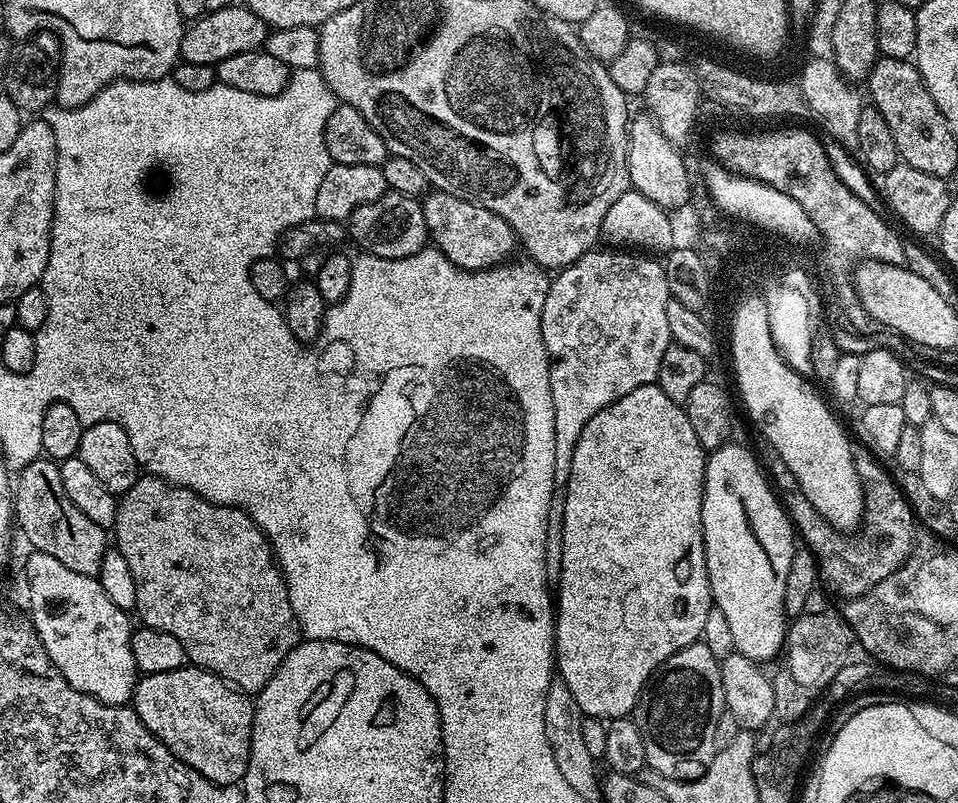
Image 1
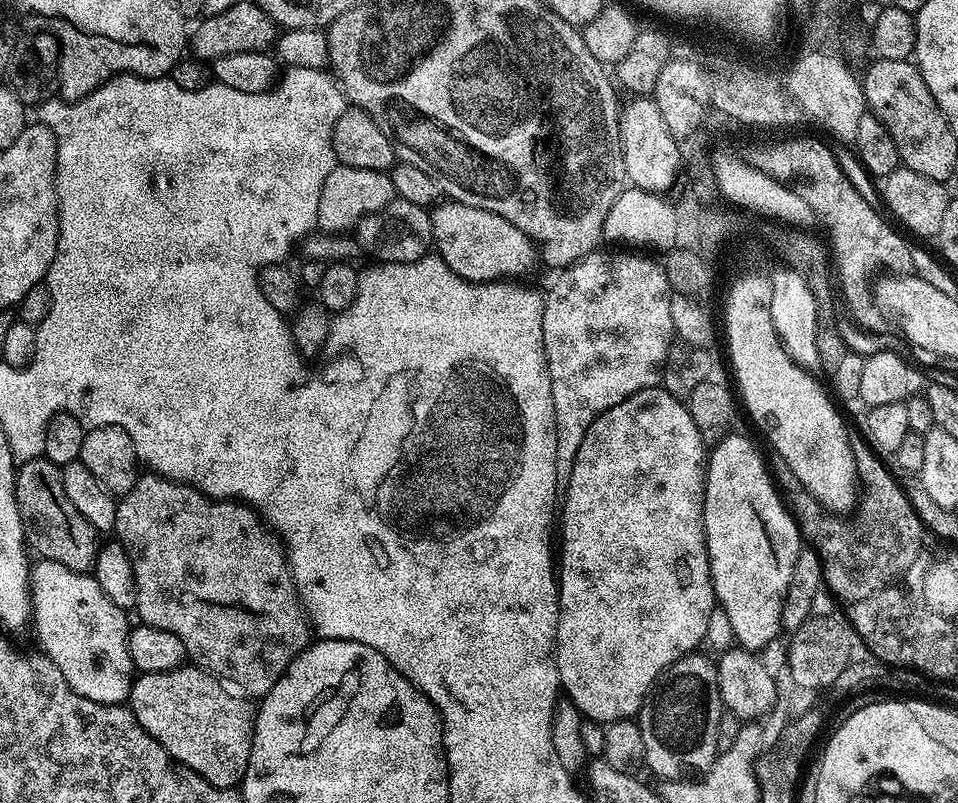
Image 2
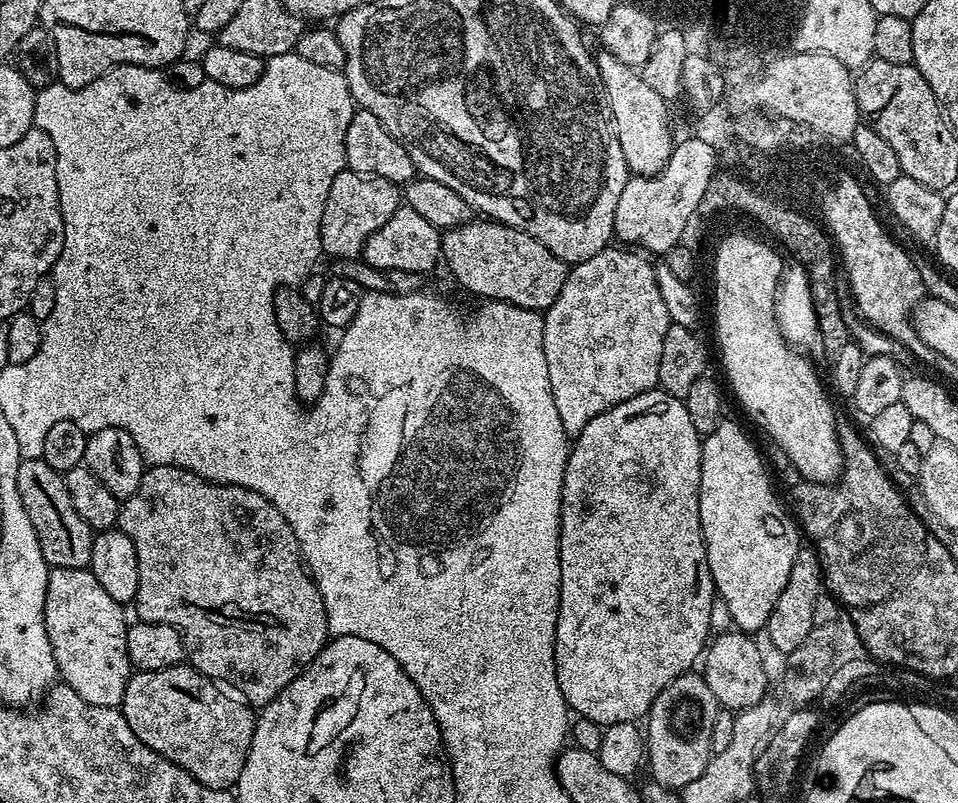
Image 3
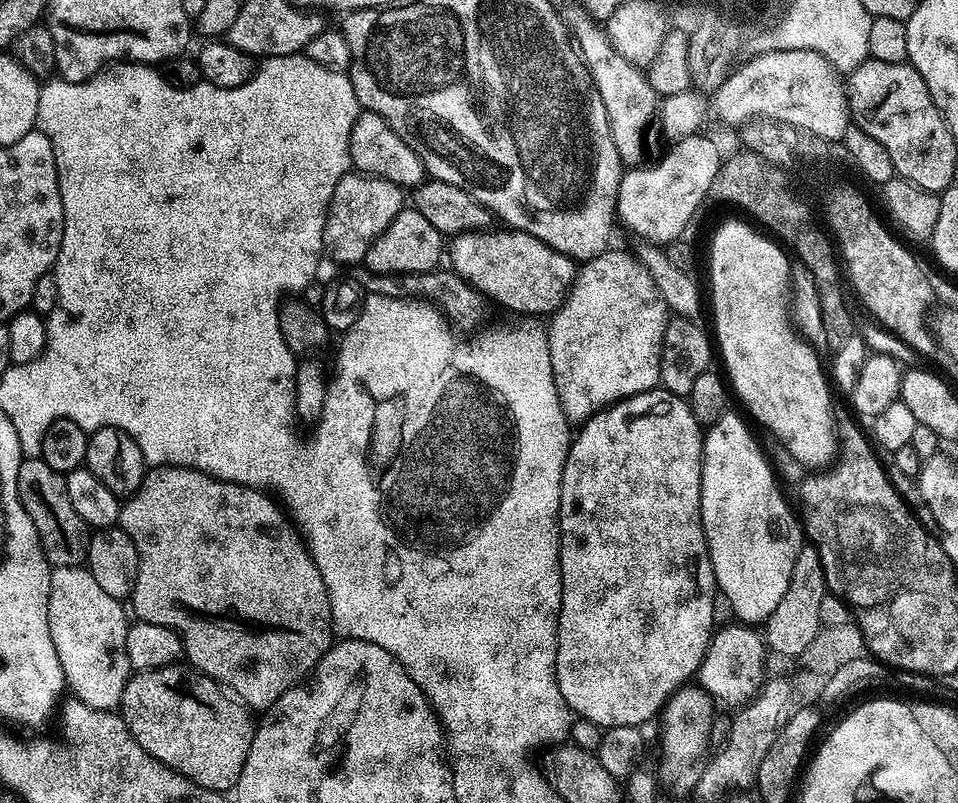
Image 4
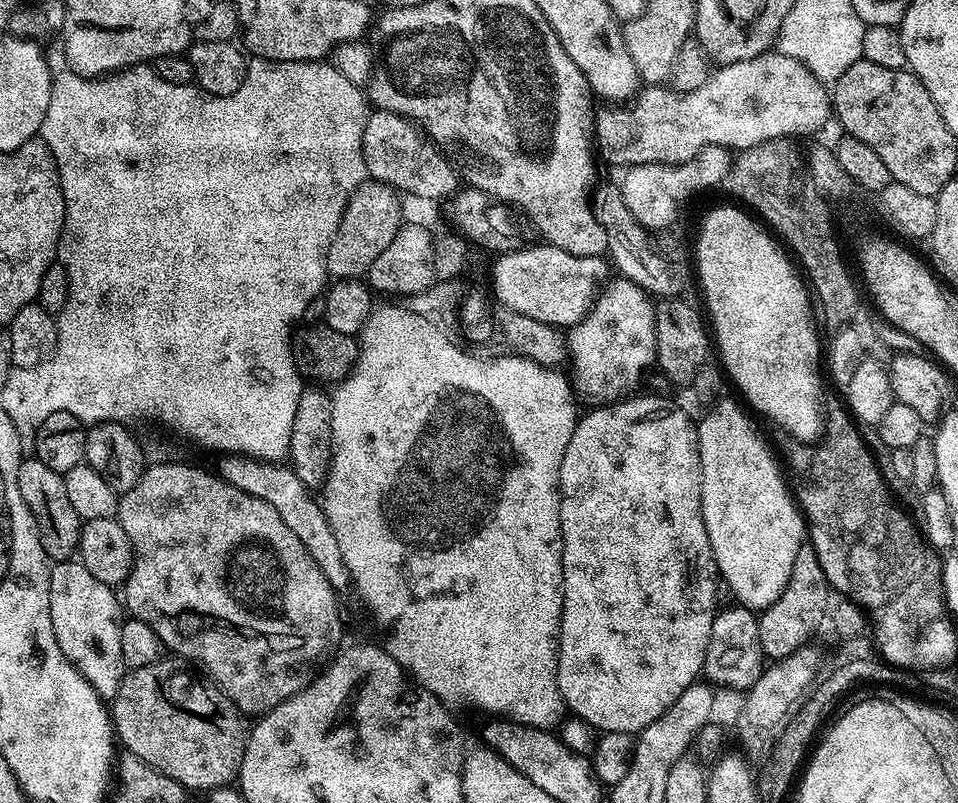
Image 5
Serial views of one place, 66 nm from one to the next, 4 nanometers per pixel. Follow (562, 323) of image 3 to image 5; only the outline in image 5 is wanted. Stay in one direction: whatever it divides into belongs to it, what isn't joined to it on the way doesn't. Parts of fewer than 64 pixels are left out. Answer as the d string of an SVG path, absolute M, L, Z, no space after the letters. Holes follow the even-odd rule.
M623 277L605 283L606 288L599 291L587 314L573 325L566 336L566 352L570 366L570 384L579 397L591 398L594 404L619 401L634 387L642 374L656 359L656 309L653 299L641 289Z

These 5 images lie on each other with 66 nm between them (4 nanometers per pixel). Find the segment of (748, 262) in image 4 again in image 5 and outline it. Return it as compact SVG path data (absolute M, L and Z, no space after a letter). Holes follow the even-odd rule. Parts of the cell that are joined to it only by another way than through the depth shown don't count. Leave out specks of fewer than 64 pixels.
M716 208L716 209L714 209L714 210L713 210L713 212L712 212L712 213L710 213L710 214L709 214L709 216L708 216L708 217L706 217L706 218L705 218L705 220L704 220L704 225L702 225L702 226L701 226L701 228L700 228L700 237L698 237L698 238L697 238L697 240L696 240L696 272L697 272L697 274L698 274L698 275L700 275L700 284L701 284L701 286L702 286L702 287L704 287L704 300L705 300L705 302L706 302L706 303L708 303L708 312L709 312L709 314L710 314L710 315L712 315L712 324L713 324L713 325L712 325L712 324L711 324L711 327L712 327L712 328L713 328L713 329L714 329L714 340L715 340L715 343L716 343L716 340L717 340L717 342L718 342L718 343L720 343L720 356L721 356L721 358L722 358L722 359L724 359L724 364L723 364L723 363L722 363L722 368L723 368L723 371L724 371L724 372L725 372L725 373L727 373L727 375L728 375L728 376L729 376L729 377L730 377L730 380L731 380L731 376L730 376L730 375L732 375L732 380L733 380L733 382L734 382L734 383L736 383L736 384L737 384L737 386L738 386L738 387L740 387L740 392L741 392L741 394L742 394L742 395L744 395L744 396L745 396L745 398L746 398L746 399L748 399L748 400L749 400L749 402L750 402L750 403L752 403L752 404L753 404L753 406L754 406L754 407L756 407L756 408L757 408L757 410L758 410L758 411L760 411L760 412L761 412L761 414L762 414L762 415L764 415L764 416L769 416L769 418L770 418L770 419L772 419L772 420L773 420L773 422L774 422L774 423L776 423L776 424L777 424L777 426L778 426L778 428L777 428L777 429L779 429L779 431L780 431L780 432L781 432L781 433L787 433L787 434L788 434L788 435L789 435L789 436L792 436L792 437L793 437L793 438L794 438L794 439L796 439L796 440L798 440L798 441L803 441L803 442L816 442L816 441L819 441L819 440L820 440L820 439L821 439L821 436L822 436L822 433L823 433L823 430L824 430L824 414L823 414L823 411L822 411L822 391L821 391L821 392L820 392L820 380L819 380L819 378L818 378L818 377L816 377L816 367L818 367L818 366L819 366L819 364L820 364L820 367L821 367L821 364L822 364L822 344L821 344L821 348L820 348L820 340L819 340L819 338L818 338L818 337L816 337L816 326L817 326L817 330L818 330L818 324L817 324L817 321L816 321L816 320L815 320L815 322L816 322L816 324L815 324L815 322L814 322L814 321L812 321L812 310L813 310L813 314L814 314L814 304L813 304L813 301L812 301L812 300L811 300L811 299L810 299L810 292L809 292L809 289L808 289L808 288L807 288L807 287L806 287L806 284L805 284L805 281L804 281L804 280L803 280L803 279L802 279L802 276L801 276L801 273L800 273L800 272L799 272L799 271L797 271L797 269L796 269L796 268L795 268L795 267L794 267L794 264L793 264L793 261L792 261L792 260L791 260L791 259L789 259L789 257L788 257L788 256L787 256L787 258L788 258L788 260L789 260L789 261L788 261L788 260L787 260L787 258L786 258L786 257L784 257L784 254L785 254L785 255L786 255L786 252L785 252L785 249L784 249L784 248L783 248L783 247L781 247L781 245L780 245L780 244L779 244L779 243L777 243L777 241L776 241L776 240L775 240L775 239L773 239L773 237L772 237L772 236L771 236L771 235L769 235L769 233L768 233L768 232L767 232L767 231L765 231L765 229L764 229L764 228L763 228L763 227L761 227L761 225L760 225L760 224L759 224L759 223L757 223L757 221L756 221L756 220L755 220L755 219L753 219L753 217L752 217L752 216L751 216L751 215L749 215L749 216L750 216L750 217L748 217L748 216L747 216L747 214L746 214L746 213L744 213L744 212L739 212L739 210L738 210L738 209L736 209L736 208Z

